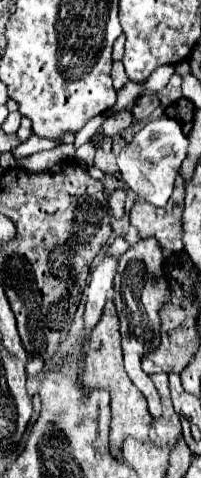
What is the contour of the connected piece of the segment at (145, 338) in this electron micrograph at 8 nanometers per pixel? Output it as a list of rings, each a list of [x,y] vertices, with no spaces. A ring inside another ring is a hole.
[[[155,238],[139,240],[135,246],[131,246],[121,258],[119,268],[115,274],[115,306],[121,320],[121,336],[123,336],[123,356],[125,356],[125,370],[133,384],[145,394],[149,402],[149,412],[153,418],[159,418],[163,414],[159,392],[153,384],[153,380],[143,372],[141,360],[147,352],[157,350],[161,344],[161,318],[159,312],[165,304],[165,298],[169,296],[169,282],[163,272],[163,248]]]

